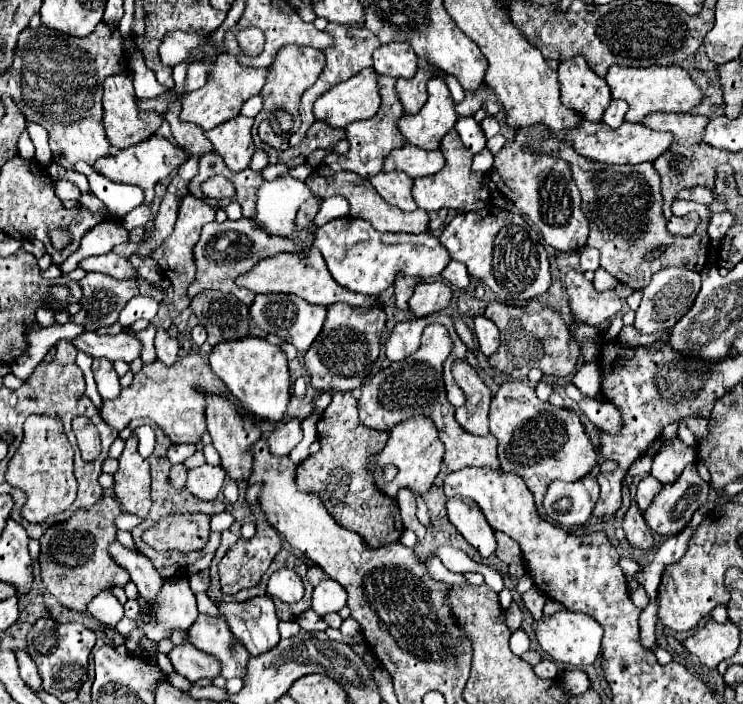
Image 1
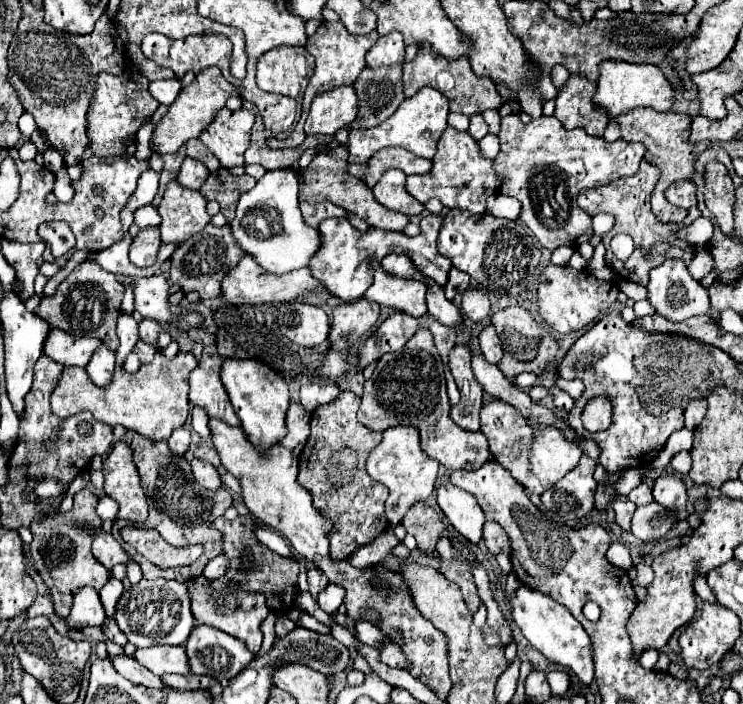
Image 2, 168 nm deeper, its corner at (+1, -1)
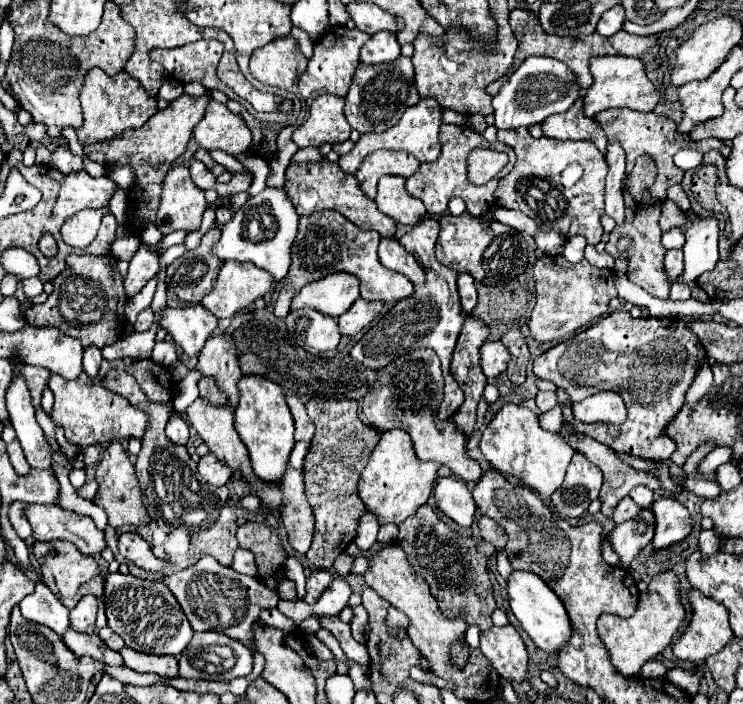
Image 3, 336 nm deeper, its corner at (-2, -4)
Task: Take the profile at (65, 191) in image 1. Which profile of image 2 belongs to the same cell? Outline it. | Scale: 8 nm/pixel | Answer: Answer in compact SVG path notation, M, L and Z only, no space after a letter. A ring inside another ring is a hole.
M62 169L56 173L56 183L54 183L54 195L58 197L58 201L70 201L74 197L74 187L72 181L68 177L68 173Z

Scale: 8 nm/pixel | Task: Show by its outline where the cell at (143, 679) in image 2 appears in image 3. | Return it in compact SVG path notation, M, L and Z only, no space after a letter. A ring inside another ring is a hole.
M69 626L61 634L61 640L75 656L91 656L93 660L105 662L109 666L121 666L121 658L117 656L117 652L109 650L97 634L83 634Z

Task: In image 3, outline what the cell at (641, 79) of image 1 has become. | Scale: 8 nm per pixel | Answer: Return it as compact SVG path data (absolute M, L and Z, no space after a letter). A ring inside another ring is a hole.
M599 56L589 62L589 70L593 76L593 84L583 96L583 110L585 116L595 116L607 108L631 108L637 112L649 112L659 102L659 94L655 92L653 84L645 76L643 62L631 56Z

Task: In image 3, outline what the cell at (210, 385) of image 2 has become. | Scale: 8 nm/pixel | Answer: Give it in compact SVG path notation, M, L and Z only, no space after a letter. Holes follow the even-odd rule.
M223 332L211 336L199 354L197 370L203 376L213 376L217 380L217 386L227 394L229 406L233 408L237 406L239 402L237 382L241 380L243 372L239 368L239 358L237 358L233 336L223 334Z

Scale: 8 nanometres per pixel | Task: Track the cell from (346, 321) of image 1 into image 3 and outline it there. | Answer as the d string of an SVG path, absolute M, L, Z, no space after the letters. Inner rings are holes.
M359 298L345 314L341 314L339 320L339 330L341 334L357 334L363 328L367 328L373 318L381 312L383 304L381 302L367 302L363 298Z

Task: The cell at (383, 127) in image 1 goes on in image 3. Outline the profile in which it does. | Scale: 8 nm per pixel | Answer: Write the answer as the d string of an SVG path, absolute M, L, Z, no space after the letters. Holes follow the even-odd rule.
M399 56L393 62L377 64L377 66L365 66L359 64L351 88L345 96L345 118L357 132L385 132L393 124L397 124L399 116L413 104L421 100L415 80L413 80L413 64L411 58Z

